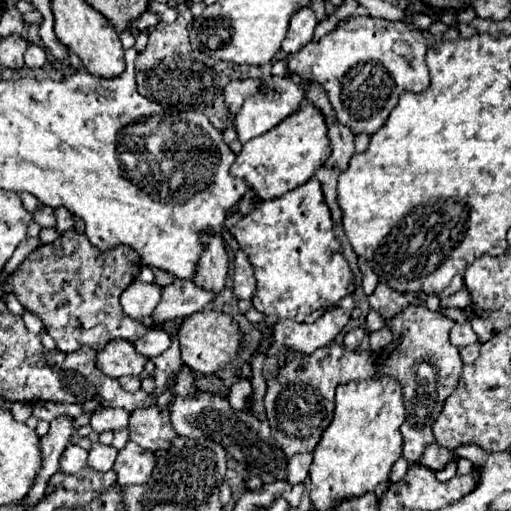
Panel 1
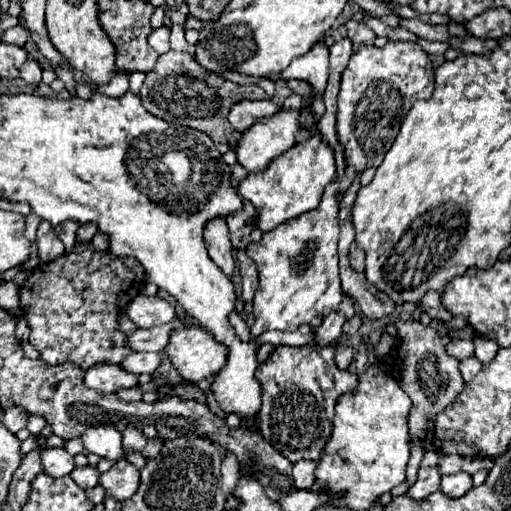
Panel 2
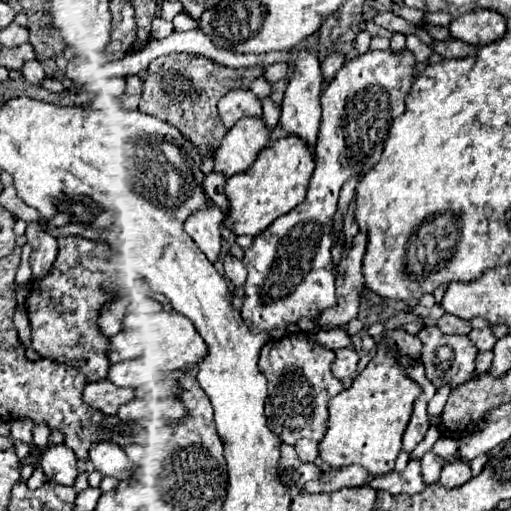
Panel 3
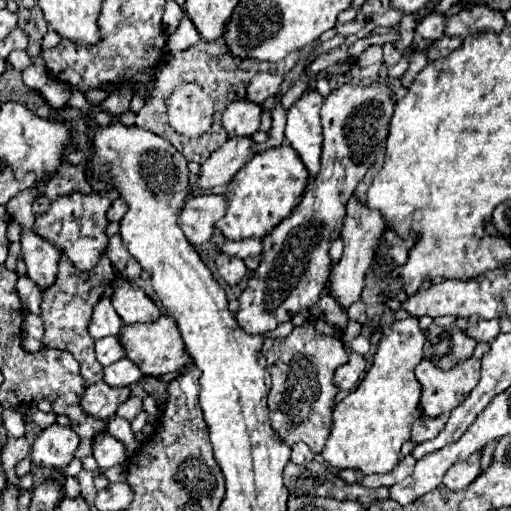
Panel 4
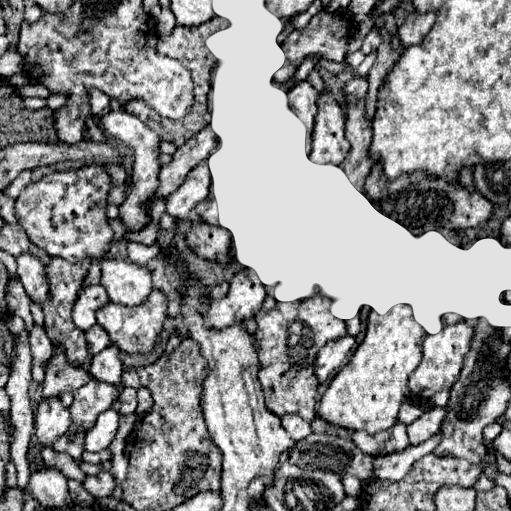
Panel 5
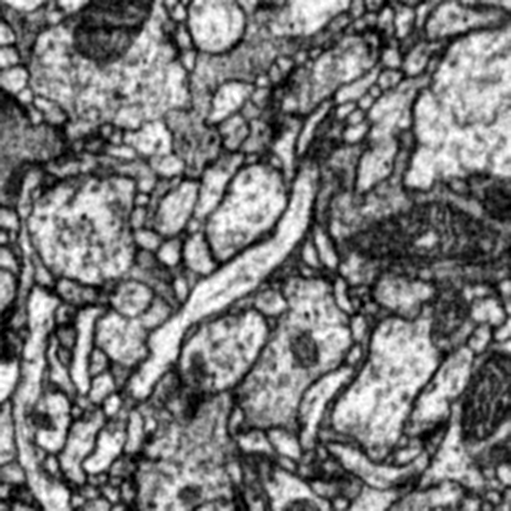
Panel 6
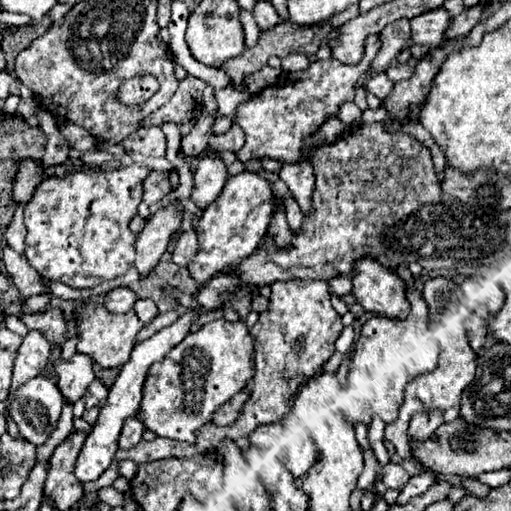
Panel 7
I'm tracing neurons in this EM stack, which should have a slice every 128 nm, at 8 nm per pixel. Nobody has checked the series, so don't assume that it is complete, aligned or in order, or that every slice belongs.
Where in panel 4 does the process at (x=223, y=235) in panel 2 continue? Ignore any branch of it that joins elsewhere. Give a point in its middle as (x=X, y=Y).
(x=197, y=220)

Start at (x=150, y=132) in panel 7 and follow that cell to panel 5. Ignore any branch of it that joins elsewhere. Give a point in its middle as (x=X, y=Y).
(x=145, y=146)

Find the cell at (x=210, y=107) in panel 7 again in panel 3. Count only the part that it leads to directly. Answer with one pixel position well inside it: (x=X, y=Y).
(x=277, y=72)

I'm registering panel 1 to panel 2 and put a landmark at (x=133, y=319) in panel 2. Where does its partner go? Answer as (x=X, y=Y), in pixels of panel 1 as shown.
(x=126, y=302)

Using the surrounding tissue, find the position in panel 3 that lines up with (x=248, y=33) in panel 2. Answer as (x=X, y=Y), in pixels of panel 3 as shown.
(x=241, y=18)

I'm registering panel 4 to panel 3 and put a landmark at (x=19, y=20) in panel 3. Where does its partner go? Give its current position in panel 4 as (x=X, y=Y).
(x=13, y=12)

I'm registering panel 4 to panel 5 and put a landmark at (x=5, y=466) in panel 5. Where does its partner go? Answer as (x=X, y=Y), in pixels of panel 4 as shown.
(x=8, y=479)

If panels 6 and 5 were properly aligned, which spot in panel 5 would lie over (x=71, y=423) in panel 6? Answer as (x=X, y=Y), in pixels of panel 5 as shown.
(x=66, y=408)

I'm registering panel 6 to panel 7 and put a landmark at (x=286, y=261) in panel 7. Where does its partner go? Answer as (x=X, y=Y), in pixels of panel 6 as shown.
(x=291, y=257)

